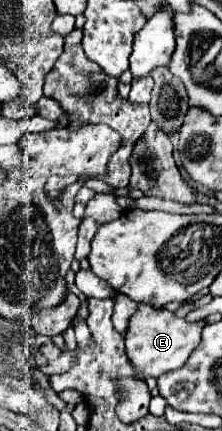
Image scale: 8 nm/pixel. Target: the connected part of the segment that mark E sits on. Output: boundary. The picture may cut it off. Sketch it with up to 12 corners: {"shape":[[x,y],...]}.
{"shape":[[137,303],[125,333],[135,375],[183,367],[203,321]]}

